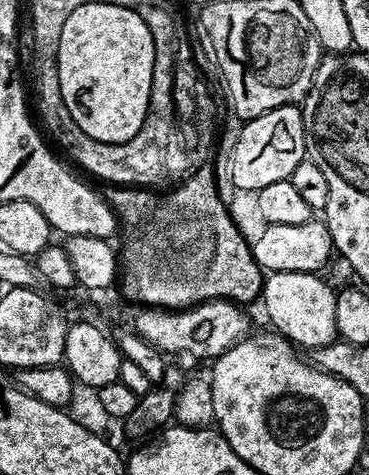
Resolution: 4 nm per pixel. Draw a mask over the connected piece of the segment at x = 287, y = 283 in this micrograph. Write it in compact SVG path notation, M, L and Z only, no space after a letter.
M303 272L270 273L263 287L263 303L265 314L274 331L283 338L288 338L294 347L309 346L316 348L331 344L337 338L335 324L335 300L337 295L334 287L329 287L316 273Z

